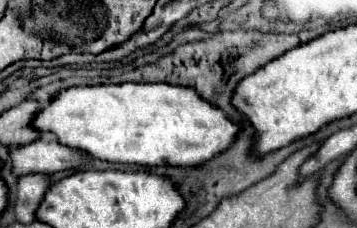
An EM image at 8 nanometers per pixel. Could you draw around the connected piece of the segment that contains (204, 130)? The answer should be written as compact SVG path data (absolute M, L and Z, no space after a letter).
M123 83L123 85L95 85L95 87L69 87L55 95L49 105L39 109L31 121L39 133L53 133L65 147L77 149L93 159L127 163L127 165L179 165L193 167L223 153L235 139L239 127L215 105L207 105L193 89L167 83Z

